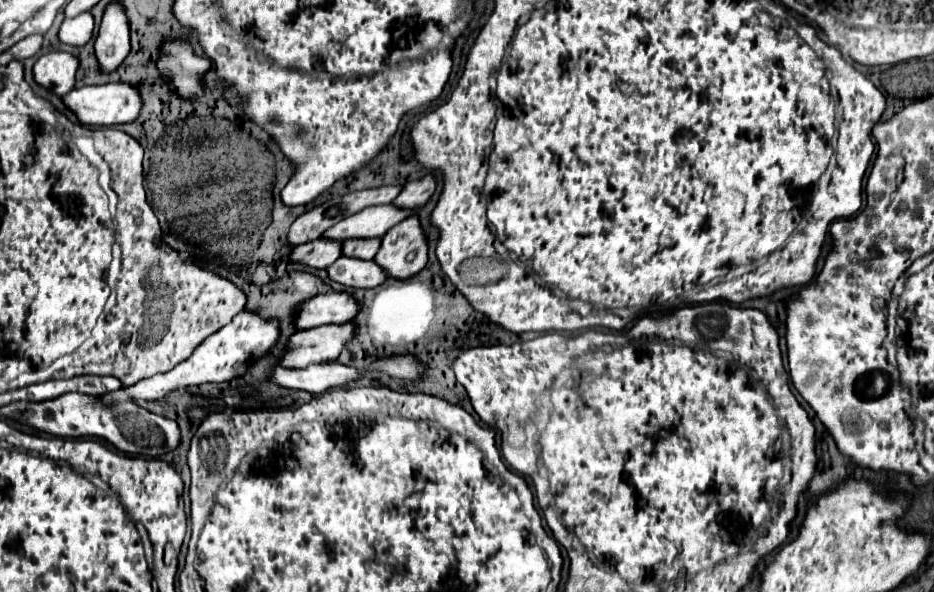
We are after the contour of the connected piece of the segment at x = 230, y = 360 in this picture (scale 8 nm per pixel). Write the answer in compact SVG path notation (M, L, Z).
M242 310L228 326L224 326L222 330L218 330L216 334L208 336L204 340L204 344L200 344L194 354L180 362L176 368L172 368L166 374L156 374L152 378L140 380L134 386L126 386L120 388L116 392L108 392L102 396L104 404L112 404L112 402L126 402L126 400L136 400L136 398L144 398L144 400L158 400L162 396L166 396L172 390L180 390L186 386L194 386L194 384L206 384L206 382L226 382L232 380L236 376L246 374L246 364L252 358L264 356L268 348L272 348L278 342L278 322L276 320L262 320L256 312L252 310Z

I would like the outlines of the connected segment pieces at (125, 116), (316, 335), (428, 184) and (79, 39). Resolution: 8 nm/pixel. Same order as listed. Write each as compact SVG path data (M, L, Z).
M104 84L104 86L84 86L84 88L72 88L66 96L62 96L62 102L68 110L72 110L82 124L88 126L112 126L112 124L126 124L138 118L142 108L142 98L136 88L128 84Z
M350 322L298 330L288 338L286 352L278 360L278 366L306 368L312 362L336 360L342 348L354 338L354 330L356 326Z
M424 176L422 180L408 182L400 190L400 196L392 200L392 204L396 204L396 208L410 208L412 212L416 212L418 208L422 208L428 202L434 188L436 188L436 180L432 176Z
M84 12L76 18L66 18L60 26L58 32L58 40L62 44L70 44L70 46L84 46L88 44L88 40L92 38L92 28L94 28L94 18L90 12Z

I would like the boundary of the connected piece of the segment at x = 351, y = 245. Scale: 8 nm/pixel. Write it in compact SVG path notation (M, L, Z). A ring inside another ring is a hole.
M380 238L374 240L346 240L342 244L342 256L358 258L358 260L372 260L380 248Z

